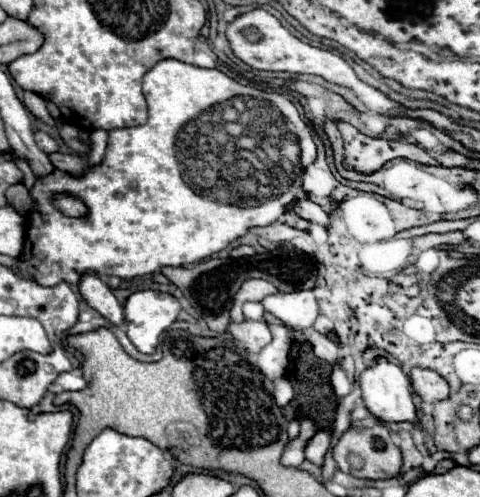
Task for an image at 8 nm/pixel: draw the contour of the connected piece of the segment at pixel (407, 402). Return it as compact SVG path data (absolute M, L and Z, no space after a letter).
M378 358L374 366L370 366L368 370L362 372L360 376L360 388L362 388L362 400L364 406L384 424L392 424L392 422L416 422L416 406L412 402L412 386L410 386L410 378L408 374L388 362L386 358Z

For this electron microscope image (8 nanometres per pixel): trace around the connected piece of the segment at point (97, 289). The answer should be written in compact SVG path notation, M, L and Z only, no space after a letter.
M92 274L82 276L80 294L90 304L90 308L94 308L96 312L100 312L112 324L120 326L120 324L126 322L126 318L124 318L124 306L116 300L116 296L112 294L112 290L98 276L92 276Z

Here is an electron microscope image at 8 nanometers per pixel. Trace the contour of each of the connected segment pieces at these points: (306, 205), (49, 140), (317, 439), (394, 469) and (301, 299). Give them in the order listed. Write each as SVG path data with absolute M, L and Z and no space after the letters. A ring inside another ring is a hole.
M308 198L298 200L298 202L294 204L294 212L296 212L300 218L304 218L304 220L308 220L308 222L316 222L316 224L320 224L320 226L324 226L324 228L328 228L328 224L330 224L328 214L326 214L318 204L310 202Z
M36 132L34 134L34 138L36 138L36 142L38 142L38 146L46 152L46 154L54 154L54 152L58 152L58 144L56 144L56 140L52 138L52 136L48 136L46 132Z
M316 432L314 438L306 446L306 460L310 460L316 466L322 466L328 448L330 448L330 434L328 432Z
M376 424L372 428L350 428L344 432L340 442L332 448L334 460L338 468L346 474L352 474L356 478L368 478L368 480L382 480L382 478L394 478L400 474L402 468L402 452L400 448L392 442L392 434L384 424ZM356 454L362 458L362 468L352 468L348 462L348 456Z
M298 290L292 294L272 294L262 300L266 312L282 320L292 330L306 330L318 316L318 302L312 290Z

